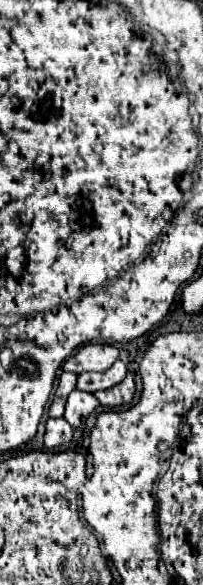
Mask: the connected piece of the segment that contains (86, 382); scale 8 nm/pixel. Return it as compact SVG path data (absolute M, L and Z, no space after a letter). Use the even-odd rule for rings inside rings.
M118 359L104 373L82 373L82 375L78 375L78 389L88 391L88 393L94 393L100 389L110 389L110 387L118 385L122 381L122 377L126 377L126 373L128 373L126 365Z

